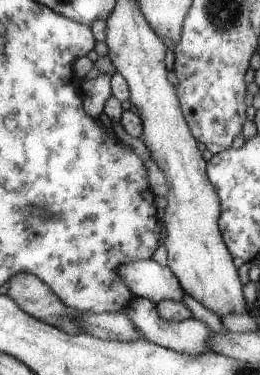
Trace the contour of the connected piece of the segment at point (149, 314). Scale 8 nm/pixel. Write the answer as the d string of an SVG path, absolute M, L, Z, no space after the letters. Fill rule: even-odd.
M146 297L132 299L123 313L139 329L143 339L154 342L158 346L163 346L164 348L175 350L177 353L188 356L198 356L213 352L211 346L208 344L212 336L211 328L201 320L191 317L180 322L165 321L162 317L159 317L156 304Z

